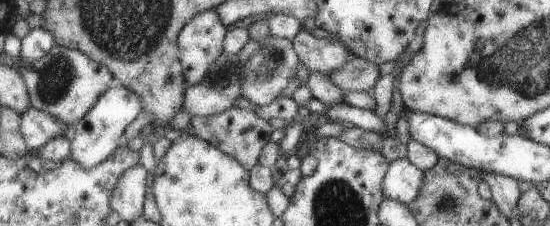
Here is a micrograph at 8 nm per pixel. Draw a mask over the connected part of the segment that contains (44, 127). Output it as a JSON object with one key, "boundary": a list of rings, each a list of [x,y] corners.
{"boundary":[[[31,108],[22,117],[22,133],[26,137],[27,145],[35,153],[40,152],[54,137],[69,137],[73,132],[73,127],[64,127],[56,117],[40,109]]]}

